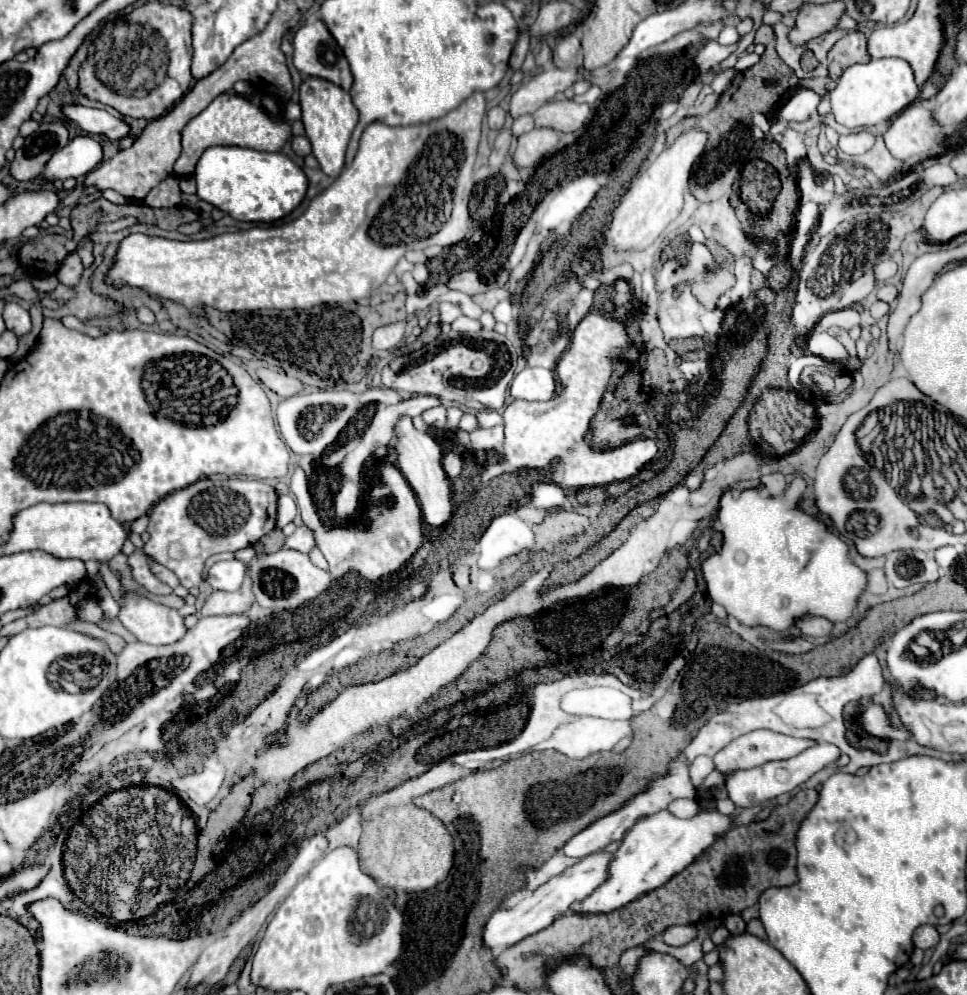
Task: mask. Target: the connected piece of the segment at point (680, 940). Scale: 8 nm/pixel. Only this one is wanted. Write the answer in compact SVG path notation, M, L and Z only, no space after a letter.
M675 925L675 927L669 927L661 937L667 945L673 945L673 947L681 947L685 943L689 943L693 937L697 935L697 927L695 925Z

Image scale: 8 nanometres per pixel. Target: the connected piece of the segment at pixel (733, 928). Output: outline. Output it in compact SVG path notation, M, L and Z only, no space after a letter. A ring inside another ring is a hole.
M729 915L724 920L724 926L732 935L745 932L746 923L742 919L741 915Z

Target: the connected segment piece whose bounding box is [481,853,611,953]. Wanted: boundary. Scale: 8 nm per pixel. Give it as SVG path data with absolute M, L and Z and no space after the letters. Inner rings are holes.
M593 853L585 859L581 859L577 865L565 869L559 877L553 877L551 881L541 885L537 891L525 893L519 901L515 901L515 905L511 909L493 911L487 925L483 927L483 935L481 935L483 947L491 949L493 953L499 953L499 951L511 947L513 943L519 943L521 939L535 935L537 931L543 931L545 927L549 927L559 915L569 913L571 903L585 899L605 881L609 861L611 861L611 853Z

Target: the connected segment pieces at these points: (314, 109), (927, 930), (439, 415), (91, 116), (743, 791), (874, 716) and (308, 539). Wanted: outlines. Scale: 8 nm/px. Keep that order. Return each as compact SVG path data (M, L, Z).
M307 77L299 89L299 97L301 97L301 111L303 111L301 121L305 125L305 135L313 145L313 155L317 157L323 173L327 173L329 177L337 177L343 171L347 143L351 139L359 113L349 93L325 79Z
M921 925L921 927L917 927L917 931L913 935L913 943L919 949L935 947L937 941L939 941L939 933L937 933L937 929L933 925Z
M441 405L441 407L433 407L433 409L427 409L423 413L423 421L429 425L429 427L437 427L437 429L445 429L447 427L447 409Z
M67 103L61 107L61 111L87 135L105 135L109 139L121 139L129 133L129 125L123 119L115 119L103 109L89 109L77 103Z
M817 743L817 745L805 749L803 753L795 755L791 759L769 761L769 763L763 763L759 767L751 767L751 769L745 769L745 771L737 771L735 775L731 775L727 779L725 785L727 785L727 791L729 791L731 801L737 807L753 807L757 803L763 803L763 801L771 799L771 797L777 797L777 795L787 793L787 791L793 791L797 785L805 783L811 775L815 775L823 767L835 763L839 757L841 757L841 749L839 747L833 747L831 743Z
M871 703L865 713L861 715L861 725L877 737L887 737L887 739L897 739L897 741L907 741L909 739L909 731L899 725L895 727L889 719L889 715L883 711L883 705L879 703Z
M299 525L297 531L285 539L285 547L301 551L301 553L311 553L311 549L315 549L315 535L309 527Z

